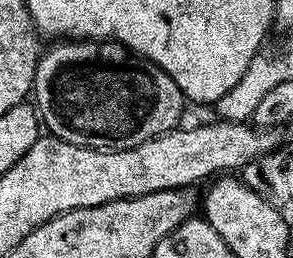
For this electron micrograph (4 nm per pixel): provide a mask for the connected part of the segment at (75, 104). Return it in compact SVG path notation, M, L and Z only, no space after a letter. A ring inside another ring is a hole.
M67 38L62 42L55 42L51 49L44 51L39 58L39 65L35 71L35 87L33 89L33 104L37 109L46 131L50 135L61 138L70 144L85 146L86 148L102 148L104 150L114 150L117 148L132 148L138 144L149 142L161 134L173 131L180 127L183 116L183 104L185 97L183 91L173 82L173 78L165 70L161 70L152 60L145 59L144 56L136 56L131 49L123 44L116 44L113 40L84 40L82 38Z

